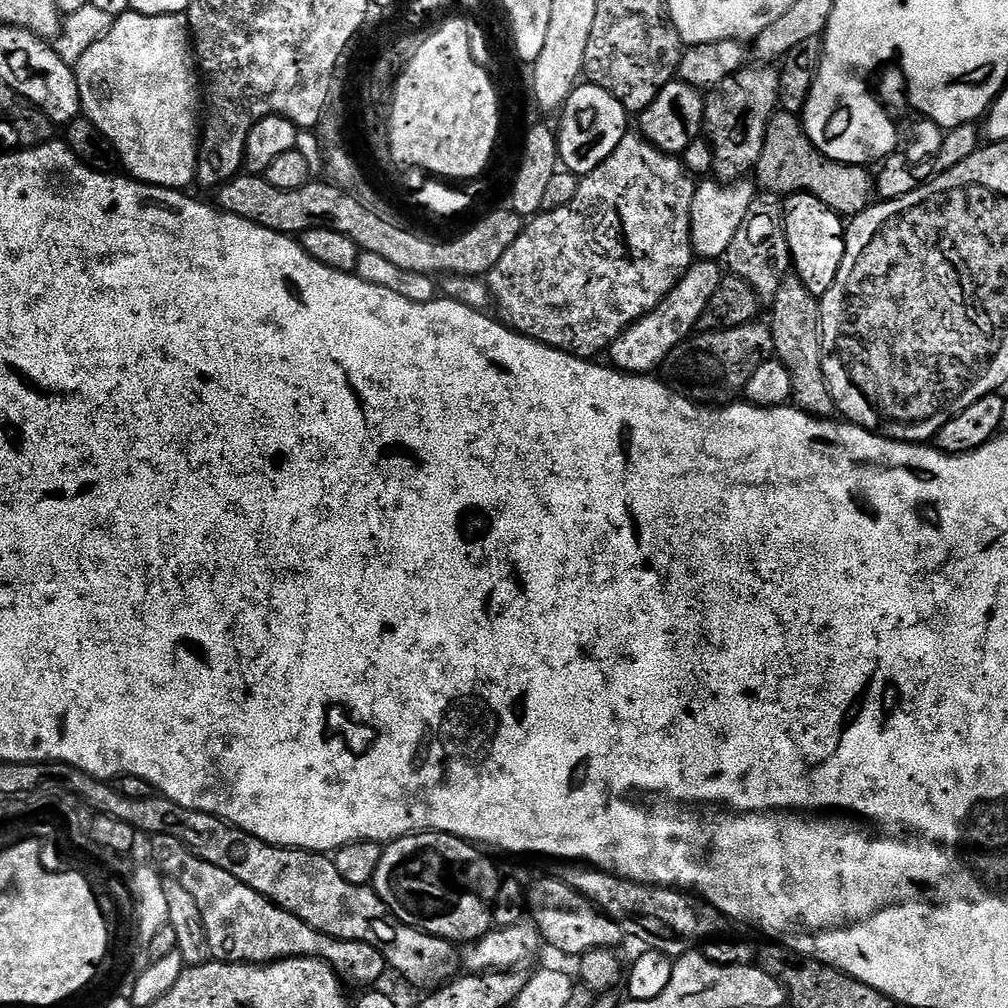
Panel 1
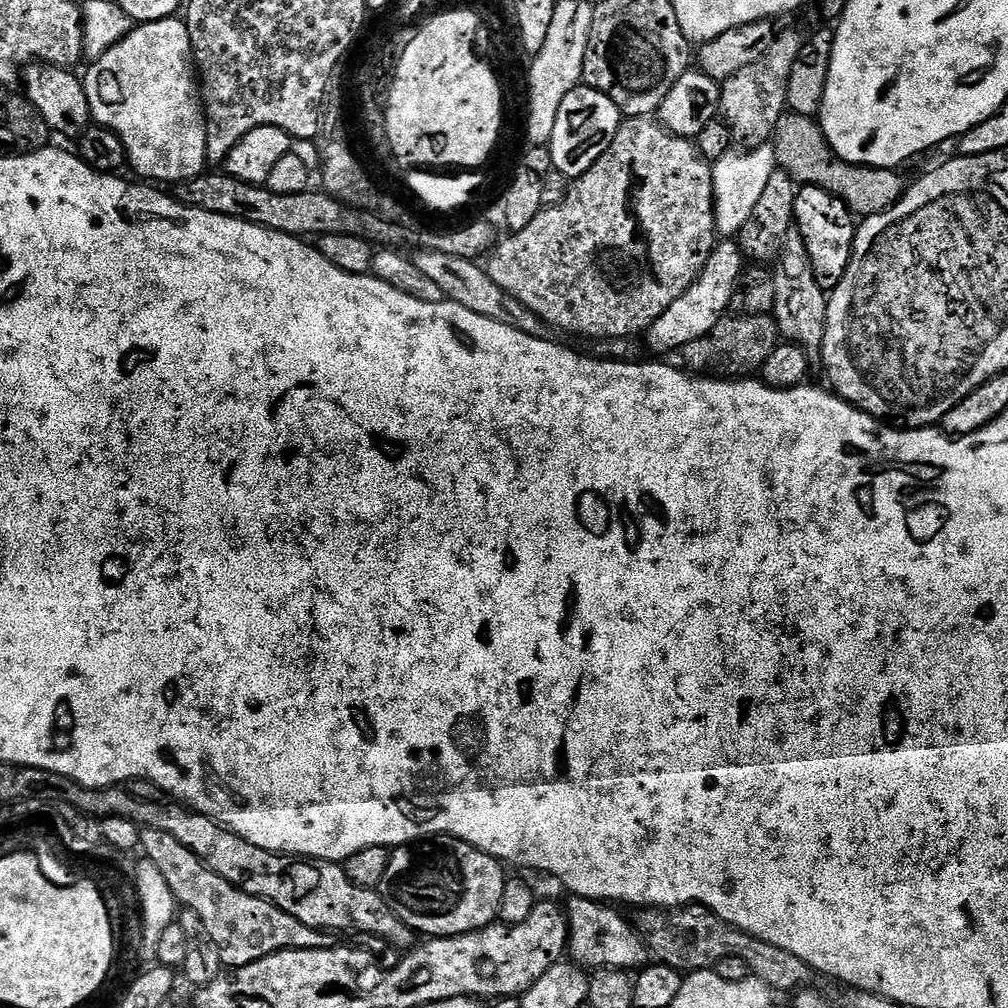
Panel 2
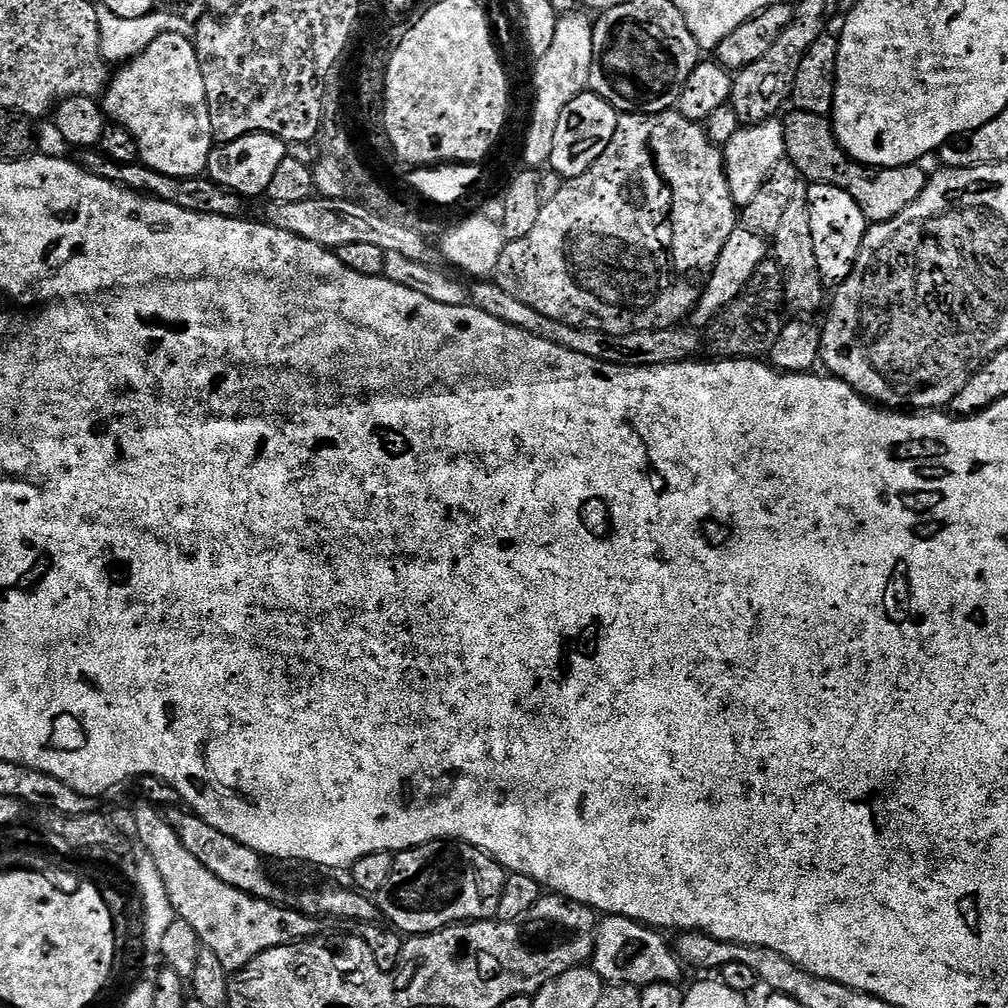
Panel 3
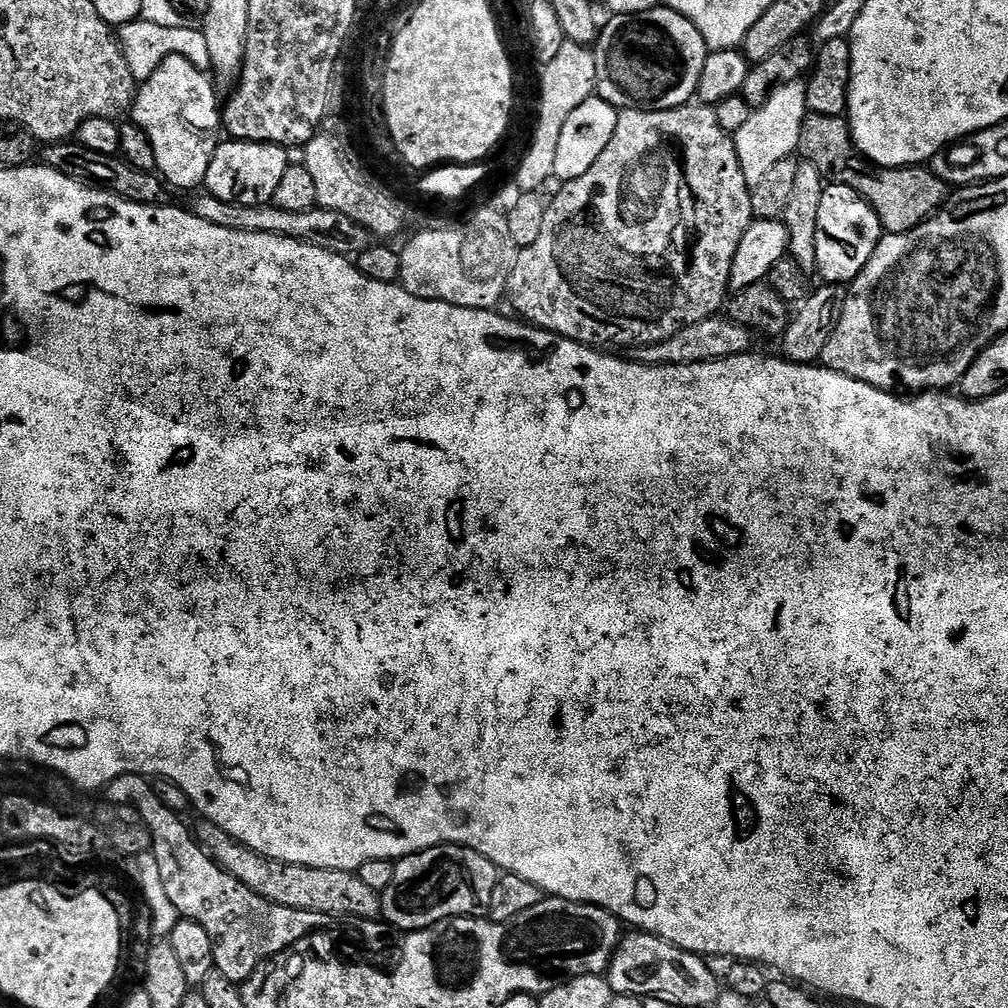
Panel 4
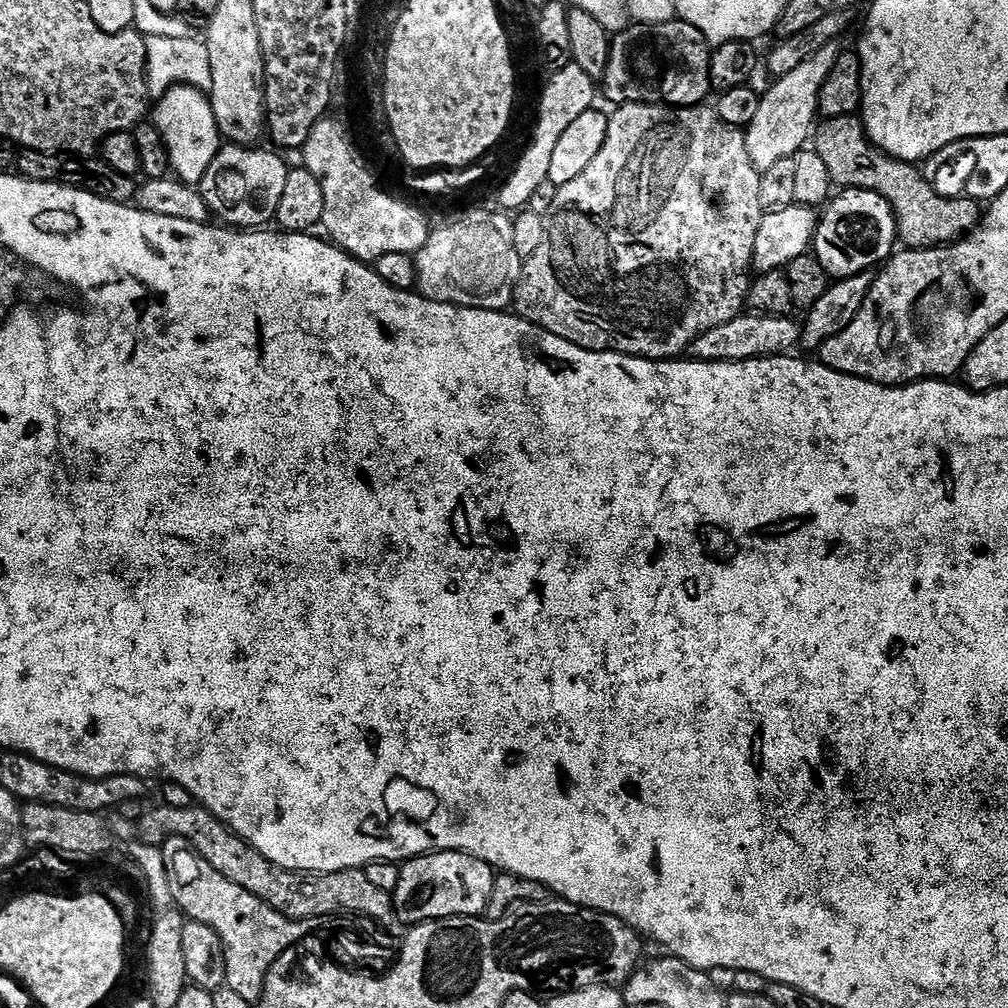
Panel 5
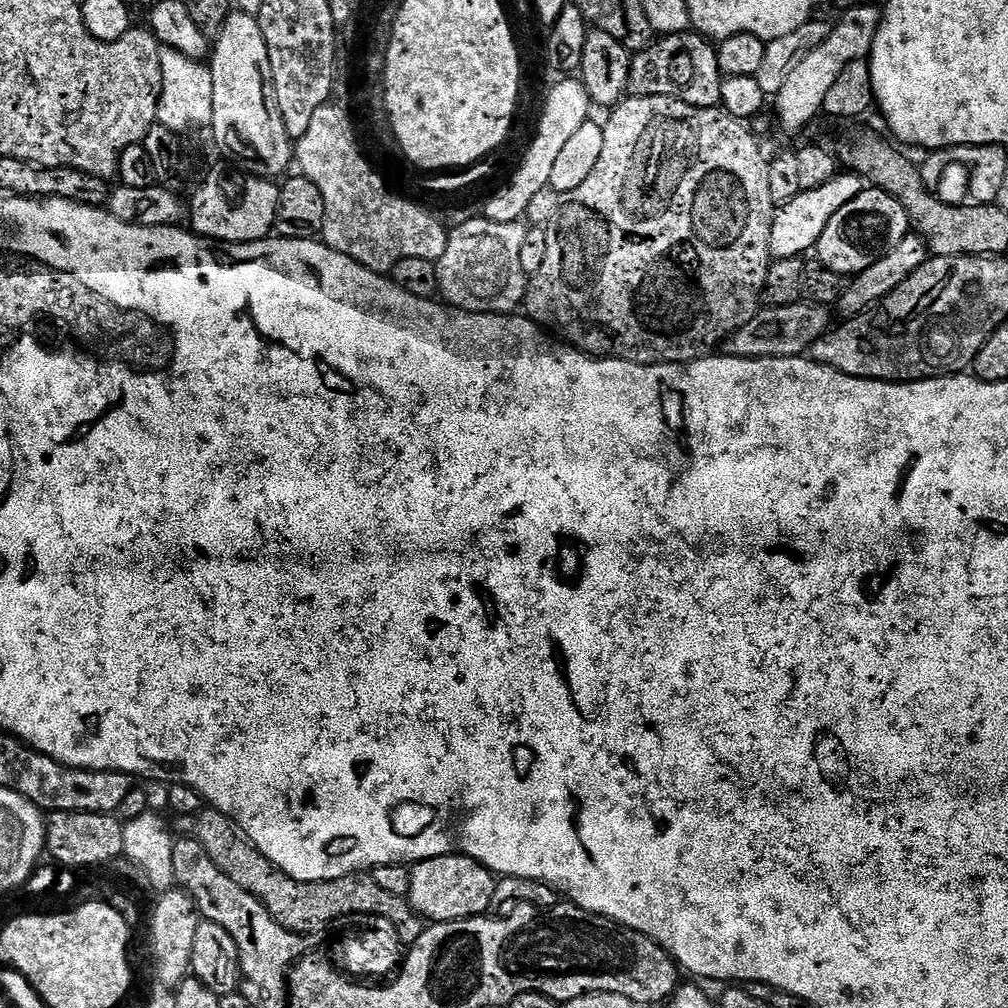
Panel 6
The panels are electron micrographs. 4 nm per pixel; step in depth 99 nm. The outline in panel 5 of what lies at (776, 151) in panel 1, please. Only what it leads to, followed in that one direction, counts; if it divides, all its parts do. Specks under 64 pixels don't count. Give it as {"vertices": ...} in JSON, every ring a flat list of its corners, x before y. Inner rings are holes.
{"vertices":[[859,115,824,118,814,132,814,151,822,158,837,189,857,188,882,194,896,215,896,234,905,249,938,248,963,240,981,223,982,208,975,200,951,200,935,192,933,181,927,180,915,163,887,156,873,144]]}

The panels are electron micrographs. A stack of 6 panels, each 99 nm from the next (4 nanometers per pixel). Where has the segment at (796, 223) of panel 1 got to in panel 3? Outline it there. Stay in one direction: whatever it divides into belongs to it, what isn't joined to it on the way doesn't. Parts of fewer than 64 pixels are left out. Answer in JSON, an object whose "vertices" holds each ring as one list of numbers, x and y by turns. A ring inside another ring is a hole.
{"vertices":[[812,184,809,189,806,195,810,206,810,234,814,237,814,254,818,257,818,274,825,289,835,290,850,278,870,225,858,202,854,202,846,190,829,184]]}

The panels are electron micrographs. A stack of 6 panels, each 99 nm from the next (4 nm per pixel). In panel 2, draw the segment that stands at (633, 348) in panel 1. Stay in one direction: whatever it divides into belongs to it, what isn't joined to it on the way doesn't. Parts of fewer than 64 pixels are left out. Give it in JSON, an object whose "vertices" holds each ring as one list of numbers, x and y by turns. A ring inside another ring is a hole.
{"vertices":[[720,242,712,249,706,266,700,271,699,278,689,286,686,294,666,310,647,329,648,344,656,352,672,352,683,350,694,338,702,338,702,334,710,334,714,326,729,311,732,303,732,294,736,283,740,280,740,273,746,267,746,257,740,250,739,243]]}

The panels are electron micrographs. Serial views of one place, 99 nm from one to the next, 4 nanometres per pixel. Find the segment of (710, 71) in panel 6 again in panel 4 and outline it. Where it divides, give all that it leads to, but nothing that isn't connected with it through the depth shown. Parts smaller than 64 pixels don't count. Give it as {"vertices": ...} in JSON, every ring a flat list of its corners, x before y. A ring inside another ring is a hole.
{"vertices":[[657,6,637,16,609,15,603,21,599,36,594,43,596,58,595,95,610,102,617,110,642,110,643,112,661,112,671,108,682,108,693,103,698,78,702,78,702,66,710,51,708,43,698,34,698,26,672,8]]}

